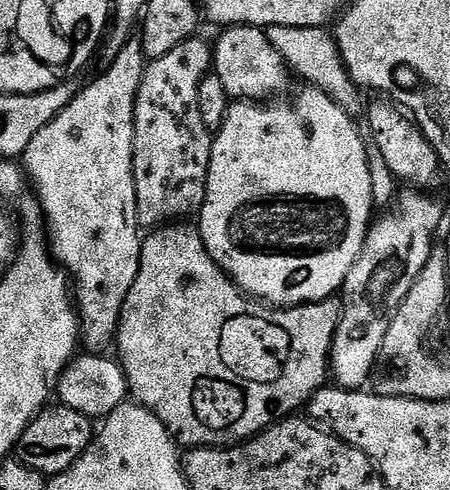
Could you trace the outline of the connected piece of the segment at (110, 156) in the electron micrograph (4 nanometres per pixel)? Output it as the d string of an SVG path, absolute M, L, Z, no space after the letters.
M130 38L108 66L94 83L78 90L67 109L59 112L46 127L39 129L39 133L35 133L23 156L23 170L31 180L31 186L41 202L41 212L45 215L50 252L71 276L79 316L79 343L90 355L105 355L108 347L110 350L116 344L121 310L139 273L143 242L137 221L137 194L133 176L135 101L147 66L140 38Z

